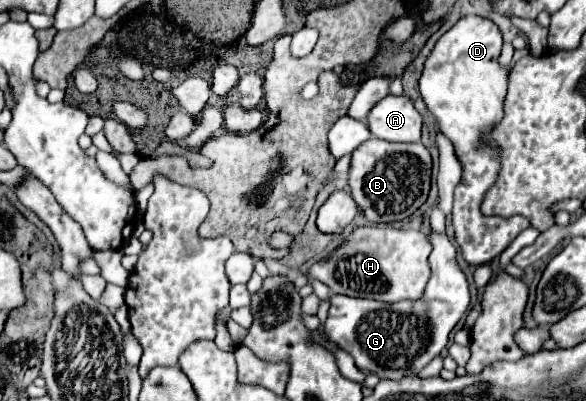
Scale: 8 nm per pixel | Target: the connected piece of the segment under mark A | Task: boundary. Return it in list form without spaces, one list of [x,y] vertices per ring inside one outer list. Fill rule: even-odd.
[[[386,95],[368,113],[368,127],[384,141],[414,143],[422,137],[422,117],[406,95]]]

